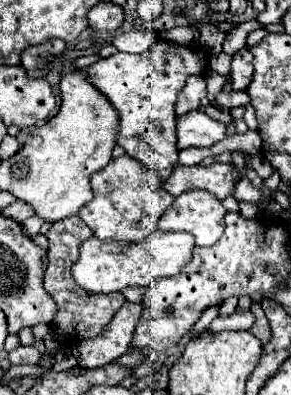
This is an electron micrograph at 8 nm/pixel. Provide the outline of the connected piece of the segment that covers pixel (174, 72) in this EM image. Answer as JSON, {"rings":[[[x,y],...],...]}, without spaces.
{"rings":[[[156,40],[144,54],[118,52],[86,68],[88,80],[110,100],[118,112],[118,146],[122,146],[128,156],[140,160],[148,168],[166,170],[178,164],[174,102],[186,82],[186,76],[202,74],[204,52],[200,46],[192,48]]]}

